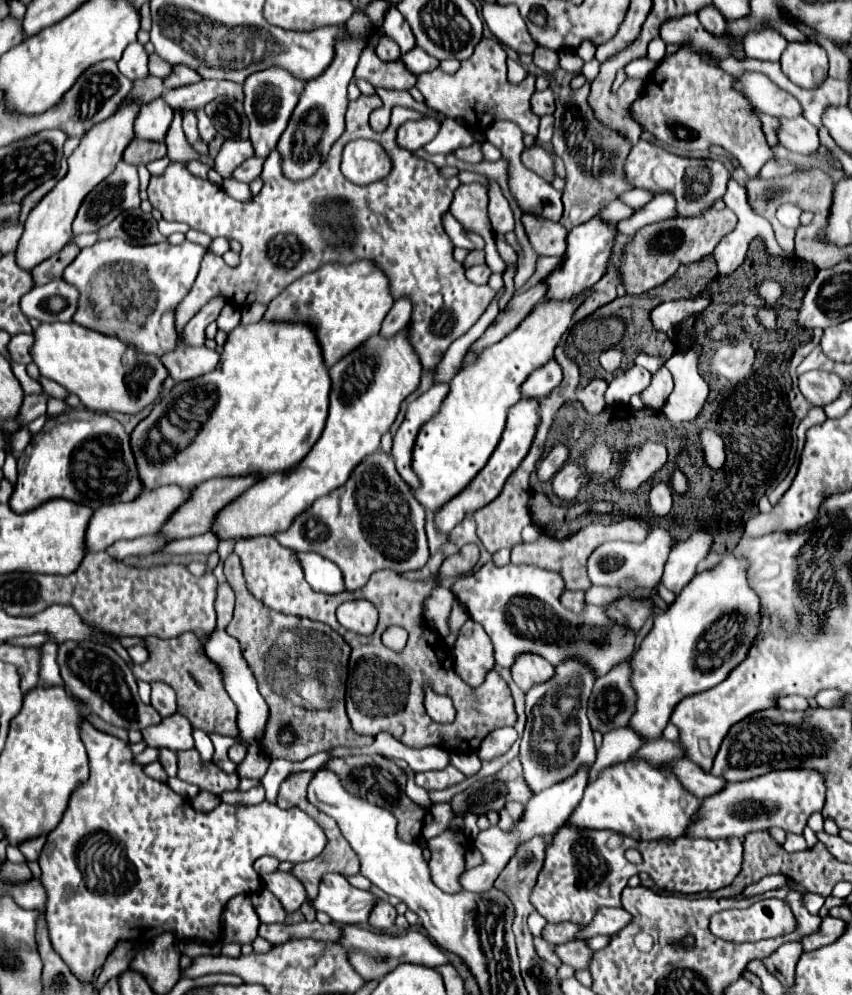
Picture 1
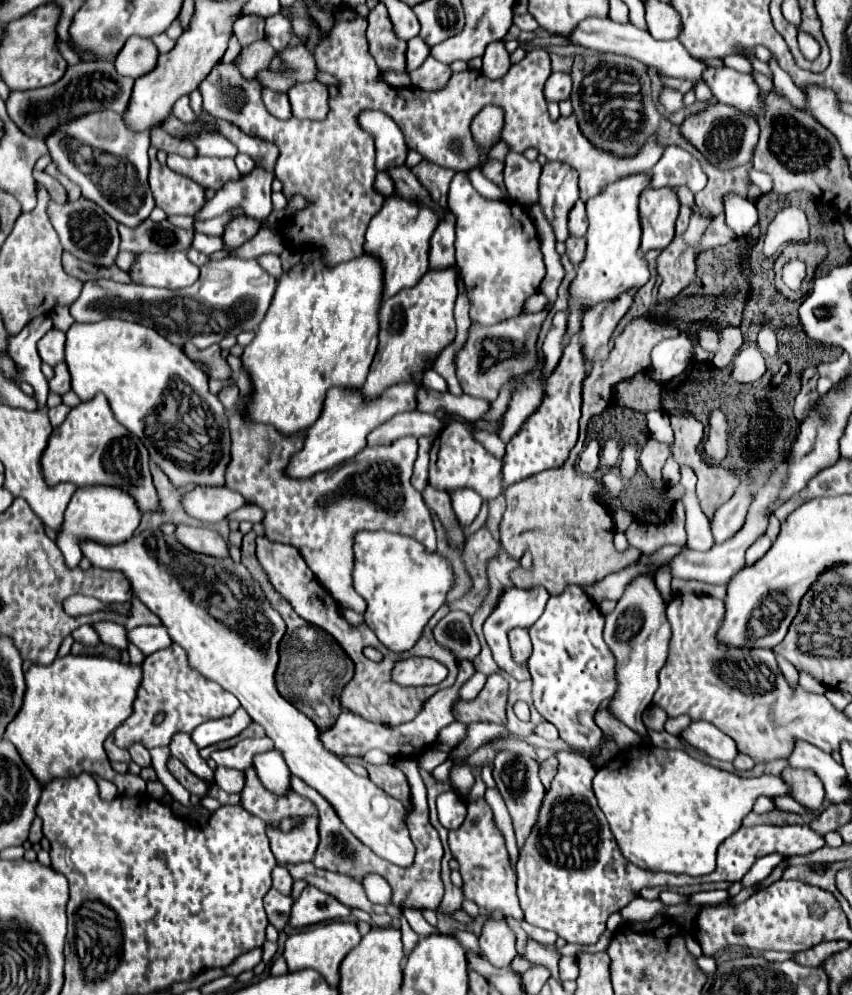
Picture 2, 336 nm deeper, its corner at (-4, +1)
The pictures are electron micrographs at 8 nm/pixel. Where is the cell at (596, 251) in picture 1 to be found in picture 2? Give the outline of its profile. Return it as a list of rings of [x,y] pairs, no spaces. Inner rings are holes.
[[[646,188],[640,196],[640,222],[642,244],[640,250],[666,248],[674,238],[680,202],[674,188]]]

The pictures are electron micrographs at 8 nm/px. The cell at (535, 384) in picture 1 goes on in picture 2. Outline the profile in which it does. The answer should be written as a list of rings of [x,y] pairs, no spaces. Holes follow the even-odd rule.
[[[630,288],[630,292],[626,292],[624,296],[612,300],[612,302],[604,302],[604,304],[596,304],[596,308],[590,308],[584,314],[582,320],[582,330],[580,330],[580,338],[582,338],[582,346],[584,346],[584,356],[588,362],[592,362],[596,348],[602,344],[608,344],[614,328],[618,326],[618,322],[622,320],[622,316],[628,312],[628,308],[634,302],[638,288]]]

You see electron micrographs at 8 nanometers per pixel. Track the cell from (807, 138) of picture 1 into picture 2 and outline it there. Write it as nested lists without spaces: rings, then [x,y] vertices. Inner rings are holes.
[[[708,66],[702,82],[722,104],[730,104],[748,114],[752,112],[754,116],[758,116],[760,108],[764,108],[760,100],[760,88],[750,74],[742,74],[726,66]]]

